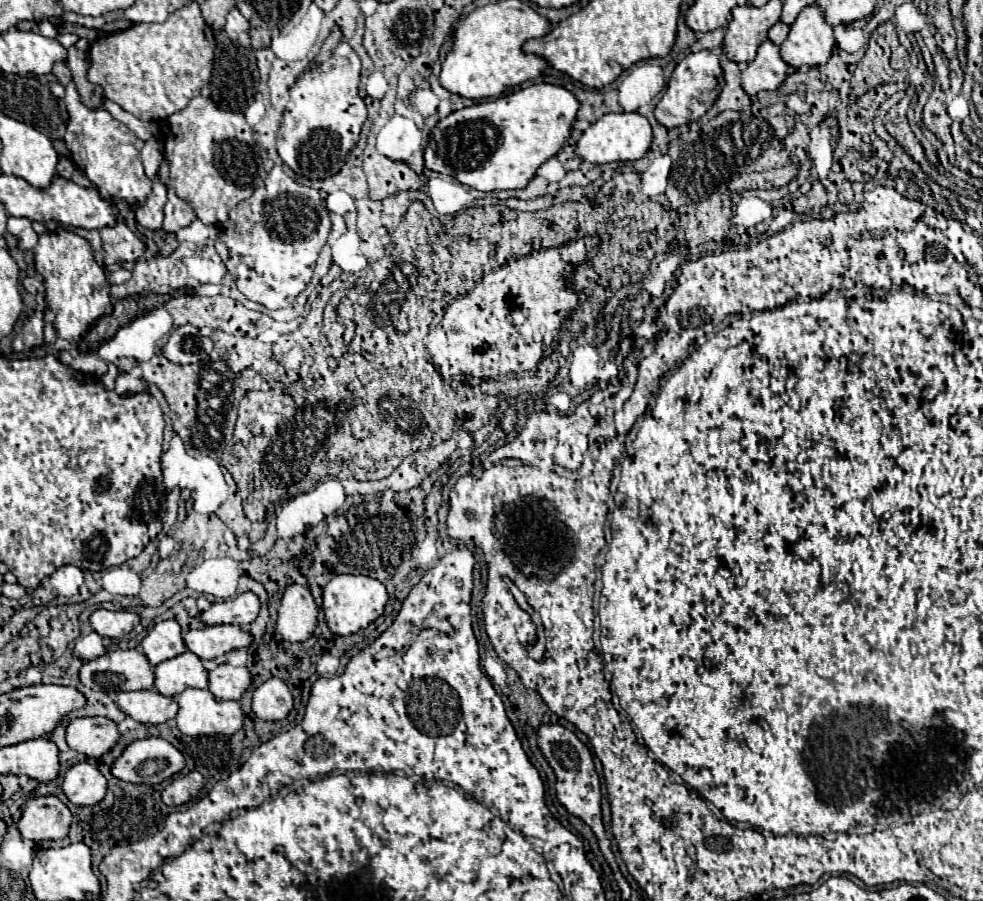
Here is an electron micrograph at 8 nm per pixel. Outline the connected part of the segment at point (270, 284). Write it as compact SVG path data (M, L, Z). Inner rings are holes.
M275 166L267 174L265 184L257 188L253 196L249 200L243 200L241 204L237 204L237 208L229 212L229 220L221 226L219 238L215 240L215 248L223 264L227 266L229 274L233 276L237 288L251 302L263 304L267 310L277 310L289 306L311 282L313 268L323 244L327 242L329 228L331 224L329 224L327 208L321 204L319 192L309 186L297 184L283 172L281 166Z

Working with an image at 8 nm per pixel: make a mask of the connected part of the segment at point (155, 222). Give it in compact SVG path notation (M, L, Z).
M159 174L153 178L153 192L145 200L145 204L139 204L135 208L135 218L141 226L149 230L157 230L163 224L163 206L167 202L167 186L161 182Z

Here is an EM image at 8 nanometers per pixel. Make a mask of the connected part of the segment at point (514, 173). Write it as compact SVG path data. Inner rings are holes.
M533 84L507 96L451 112L431 130L425 166L453 176L481 192L521 190L537 168L553 158L569 140L581 102L555 84Z

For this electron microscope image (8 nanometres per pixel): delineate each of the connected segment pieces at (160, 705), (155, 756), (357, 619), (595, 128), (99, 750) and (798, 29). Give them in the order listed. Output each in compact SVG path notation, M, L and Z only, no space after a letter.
M141 690L141 692L121 692L117 696L119 708L143 722L143 724L163 724L177 716L179 704L171 696L163 696L157 690Z
M163 738L135 740L113 764L113 776L133 784L161 784L185 768L185 756Z
M337 574L325 588L323 588L323 610L325 610L325 620L331 628L333 634L339 636L347 636L347 634L355 634L361 628L367 628L371 622L375 622L387 604L387 590L385 586L371 578L371 576L363 576L363 574Z
M639 112L605 114L601 120L591 124L583 132L581 140L577 142L577 154L591 164L607 164L607 162L615 162L615 160L623 160L623 162L639 160L647 154L651 140L653 140L651 124L643 114L639 114Z
M75 718L67 726L67 744L85 756L101 758L119 740L119 728L109 718Z
M813 4L807 6L791 24L787 40L781 44L781 58L793 66L821 66L835 48L833 26L825 20L823 10Z

